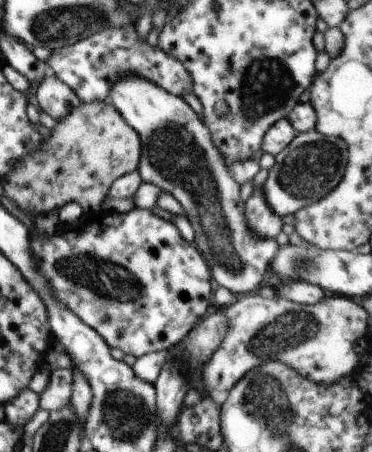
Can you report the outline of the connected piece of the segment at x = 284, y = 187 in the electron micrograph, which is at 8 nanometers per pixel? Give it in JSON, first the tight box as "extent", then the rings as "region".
{"extent":[262,129,347,217],"region":[[[316,129],[299,132],[287,147],[275,156],[275,165],[262,185],[263,197],[277,217],[297,213],[303,207],[321,201],[341,183],[347,171],[347,143],[337,136],[324,136]]]}

